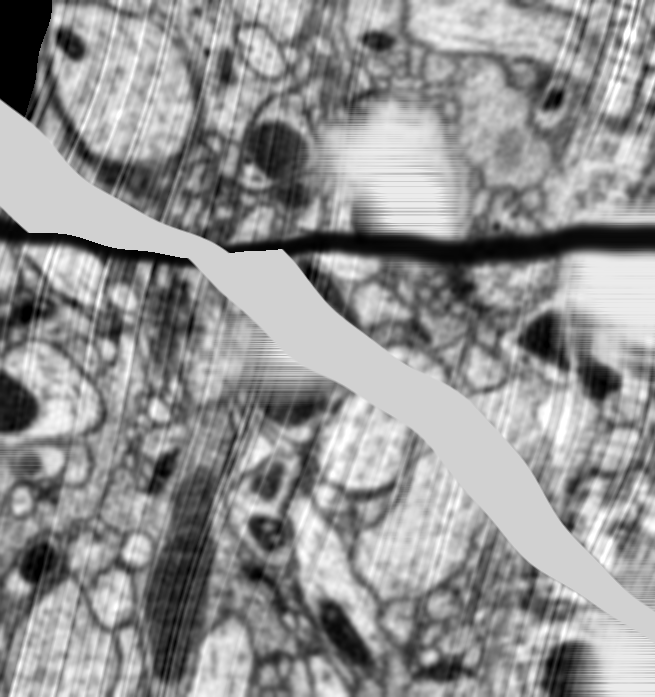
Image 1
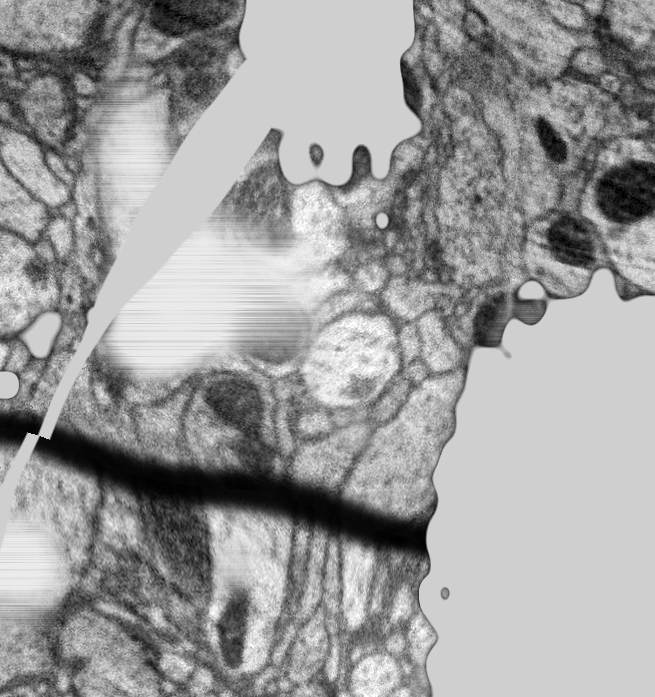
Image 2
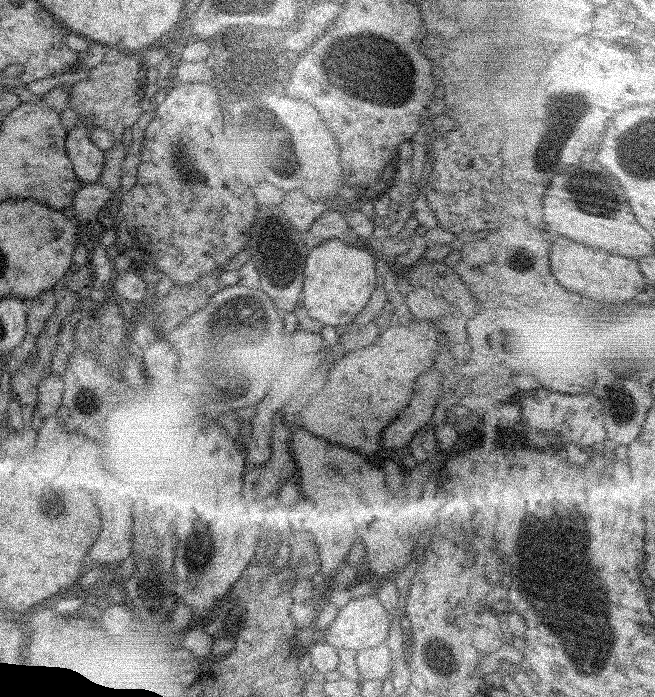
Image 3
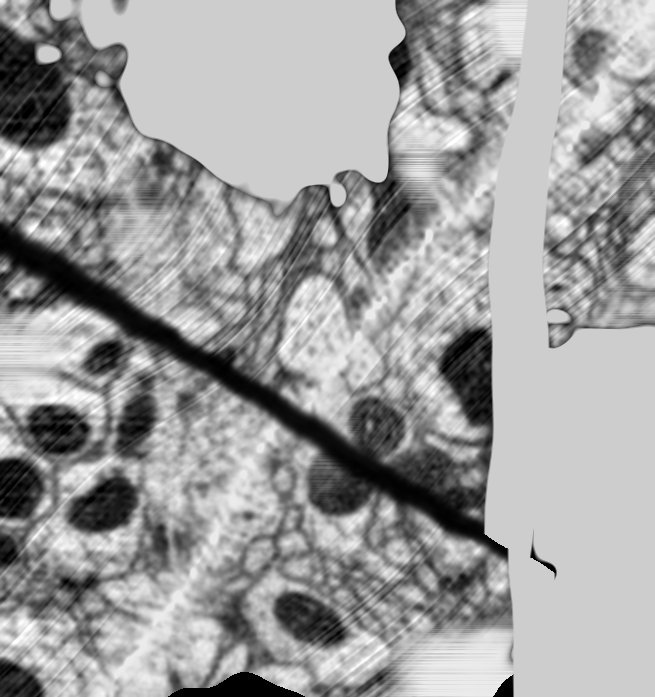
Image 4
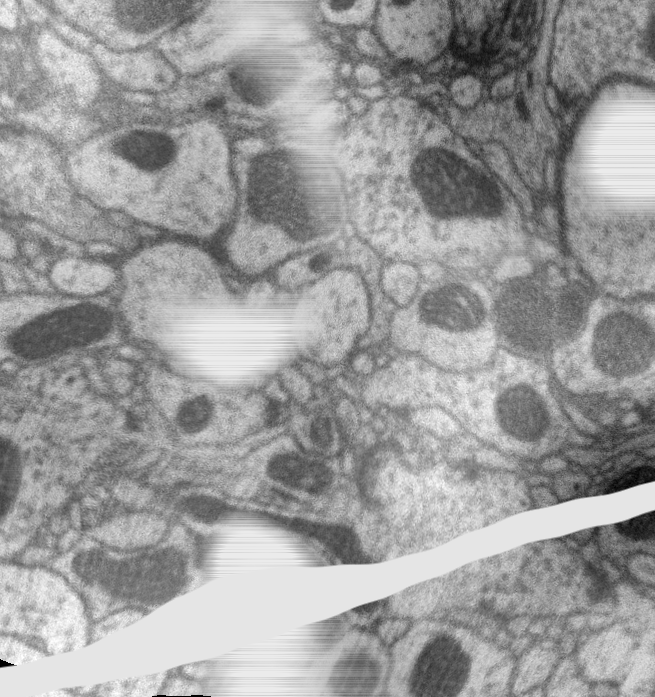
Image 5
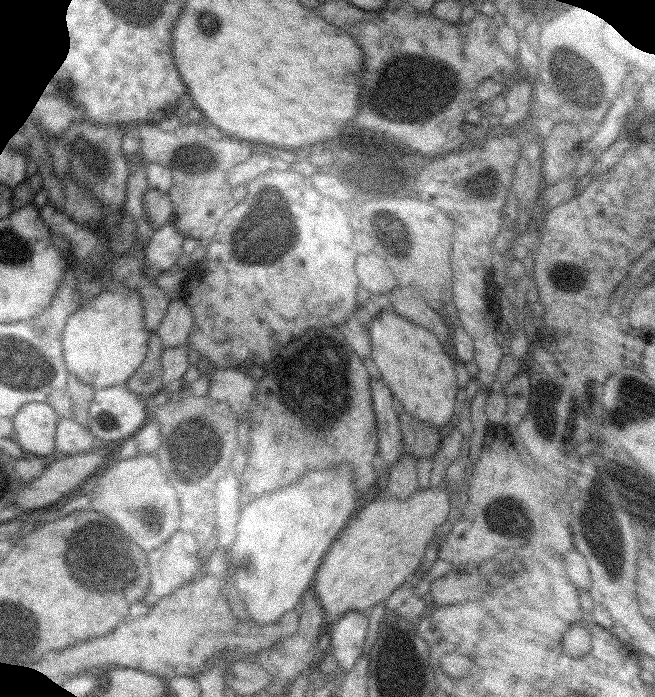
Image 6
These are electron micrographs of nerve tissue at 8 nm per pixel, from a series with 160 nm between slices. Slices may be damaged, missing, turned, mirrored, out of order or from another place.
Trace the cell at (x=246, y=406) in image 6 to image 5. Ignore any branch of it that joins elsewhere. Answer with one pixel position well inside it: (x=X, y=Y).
(x=331, y=114)

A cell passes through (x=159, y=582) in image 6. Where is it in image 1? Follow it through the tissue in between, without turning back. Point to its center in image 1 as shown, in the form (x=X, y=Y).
(x=132, y=668)

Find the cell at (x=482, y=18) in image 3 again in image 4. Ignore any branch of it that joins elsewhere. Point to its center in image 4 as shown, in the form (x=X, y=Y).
(x=259, y=554)

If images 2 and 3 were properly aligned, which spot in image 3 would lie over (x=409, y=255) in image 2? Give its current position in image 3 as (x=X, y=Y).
(x=386, y=208)

